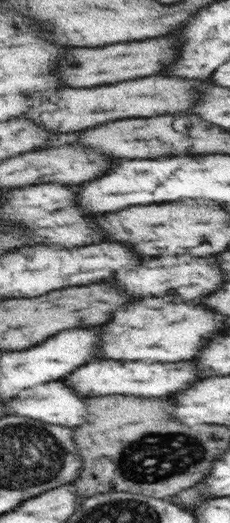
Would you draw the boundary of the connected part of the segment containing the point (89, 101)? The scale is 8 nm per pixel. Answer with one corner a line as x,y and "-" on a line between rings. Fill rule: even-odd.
147,76
147,78
135,78
135,80
117,82
109,86
79,88
79,90
63,88
63,90
49,90
41,94
27,94
33,104
23,116
41,124
45,130
51,130
51,132
75,132
75,130
91,128
95,124
109,122
109,120
173,114
173,112
183,112
191,108
191,102
195,102
197,98
199,82
203,80
177,80
177,78
173,80
165,76

